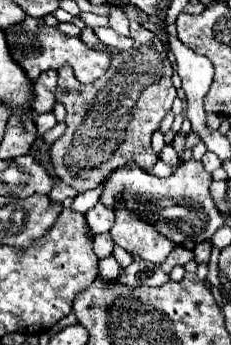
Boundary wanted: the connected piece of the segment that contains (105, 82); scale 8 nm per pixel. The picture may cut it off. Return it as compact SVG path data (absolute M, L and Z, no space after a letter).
M131 22L133 50L113 56L109 70L93 84L79 84L69 66L59 68L55 100L67 110L67 130L49 148L49 160L59 180L79 192L97 188L115 168L129 160L141 168L153 166L159 158L151 148L151 134L171 110L177 96L171 84L171 62L163 42L141 24Z

